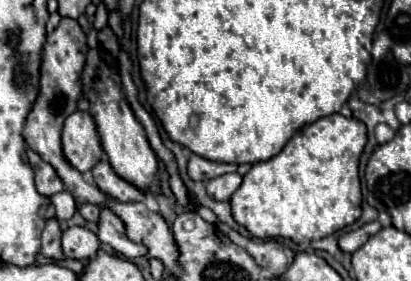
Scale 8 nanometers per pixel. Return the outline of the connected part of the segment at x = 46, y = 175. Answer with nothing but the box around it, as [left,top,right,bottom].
[26,149,64,197]

